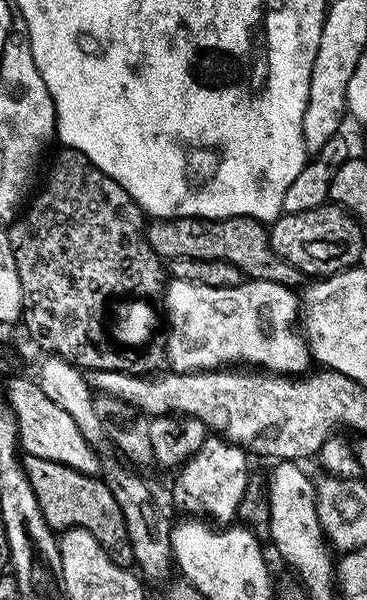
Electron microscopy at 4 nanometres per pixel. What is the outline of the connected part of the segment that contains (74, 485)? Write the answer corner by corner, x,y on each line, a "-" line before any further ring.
26,457
22,462
24,471
28,475
28,483
32,483
32,491
36,491
36,503
40,503
40,511
44,511
44,519
55,531
68,529
83,529
88,531
104,547
106,554
122,569
130,569
134,565
132,543
128,539
128,527
124,523
124,515
120,515
120,503
112,495
110,486
101,476
81,473
64,463
54,463
52,459
38,459

